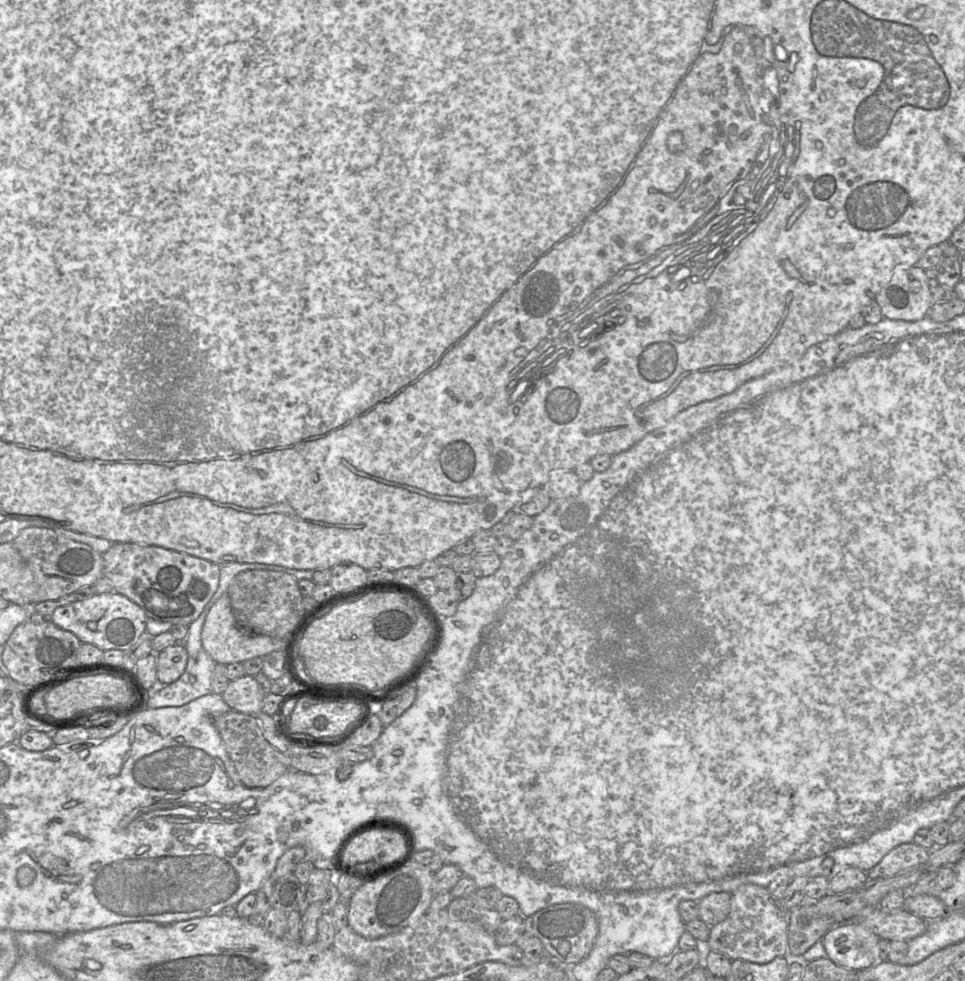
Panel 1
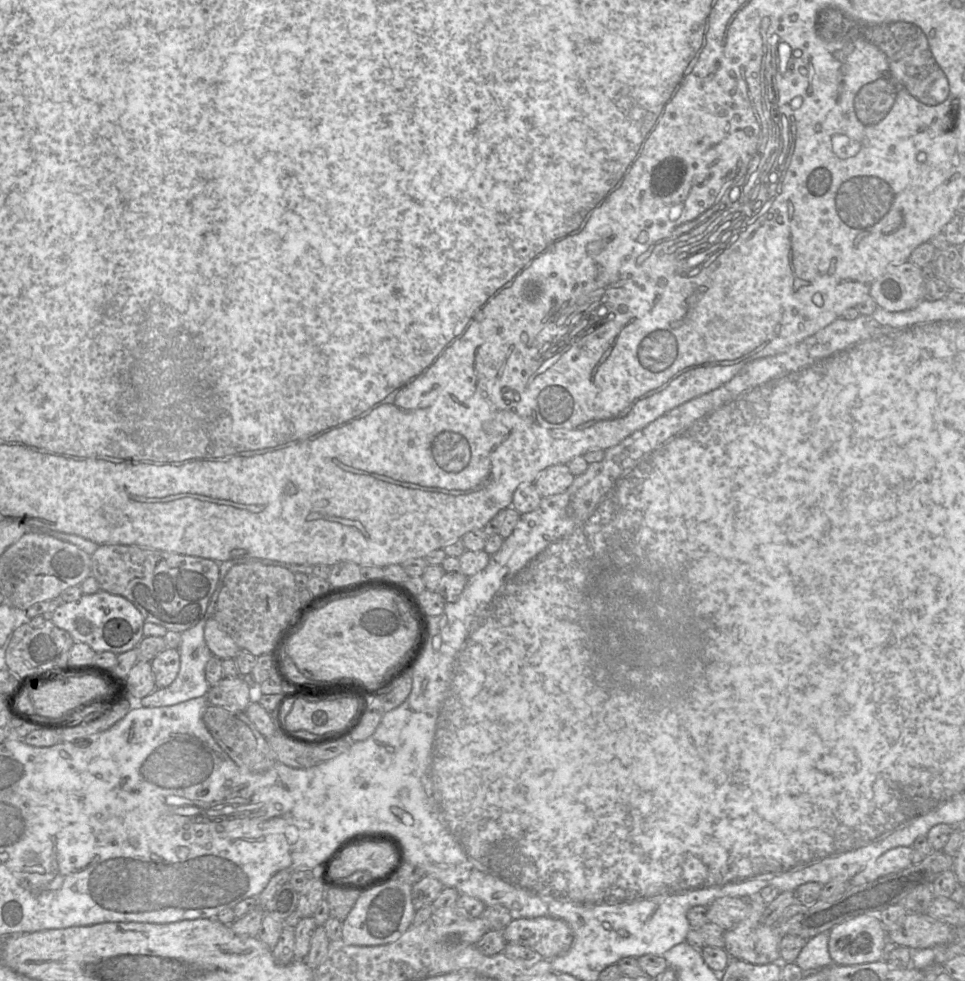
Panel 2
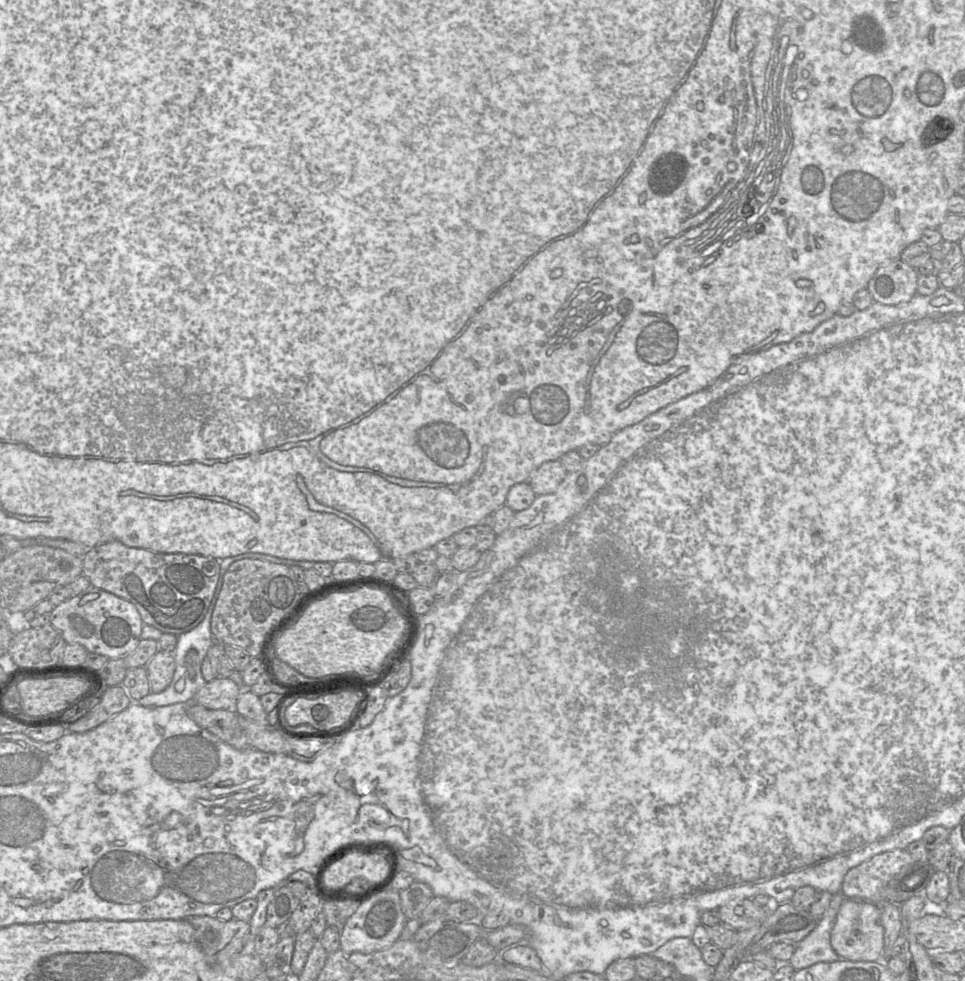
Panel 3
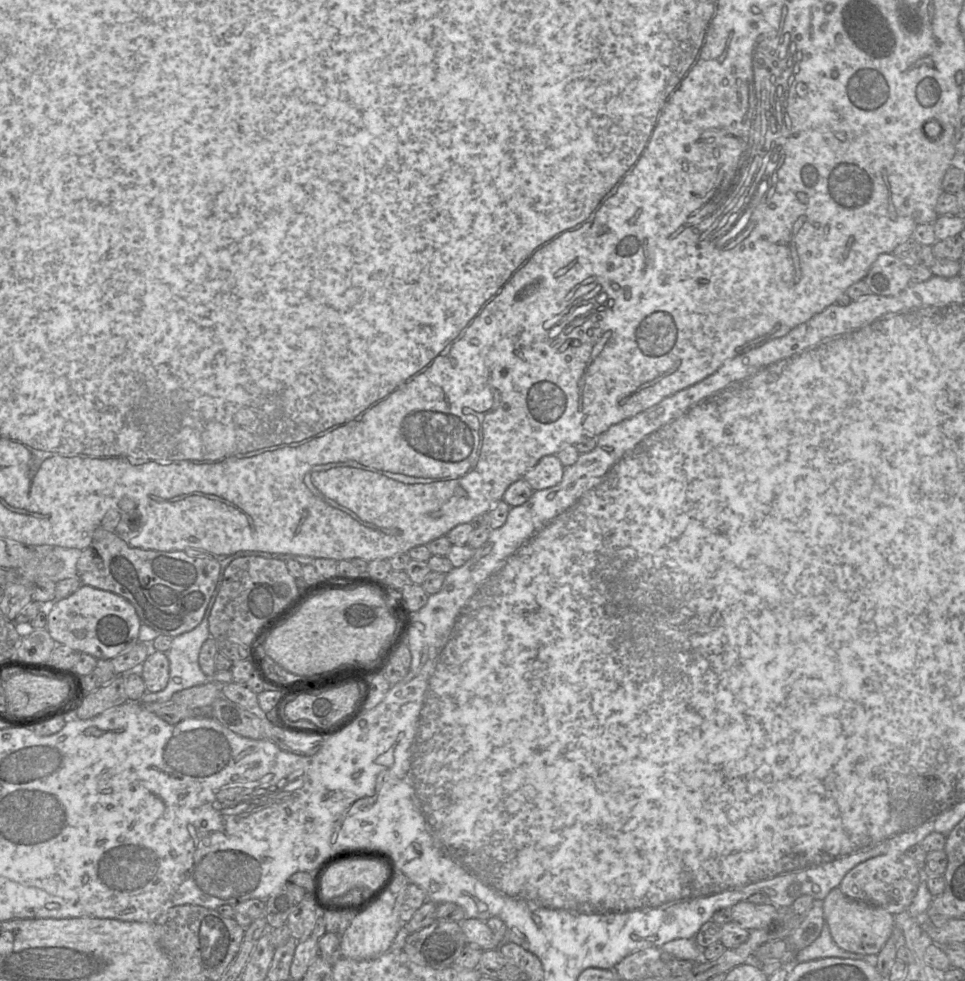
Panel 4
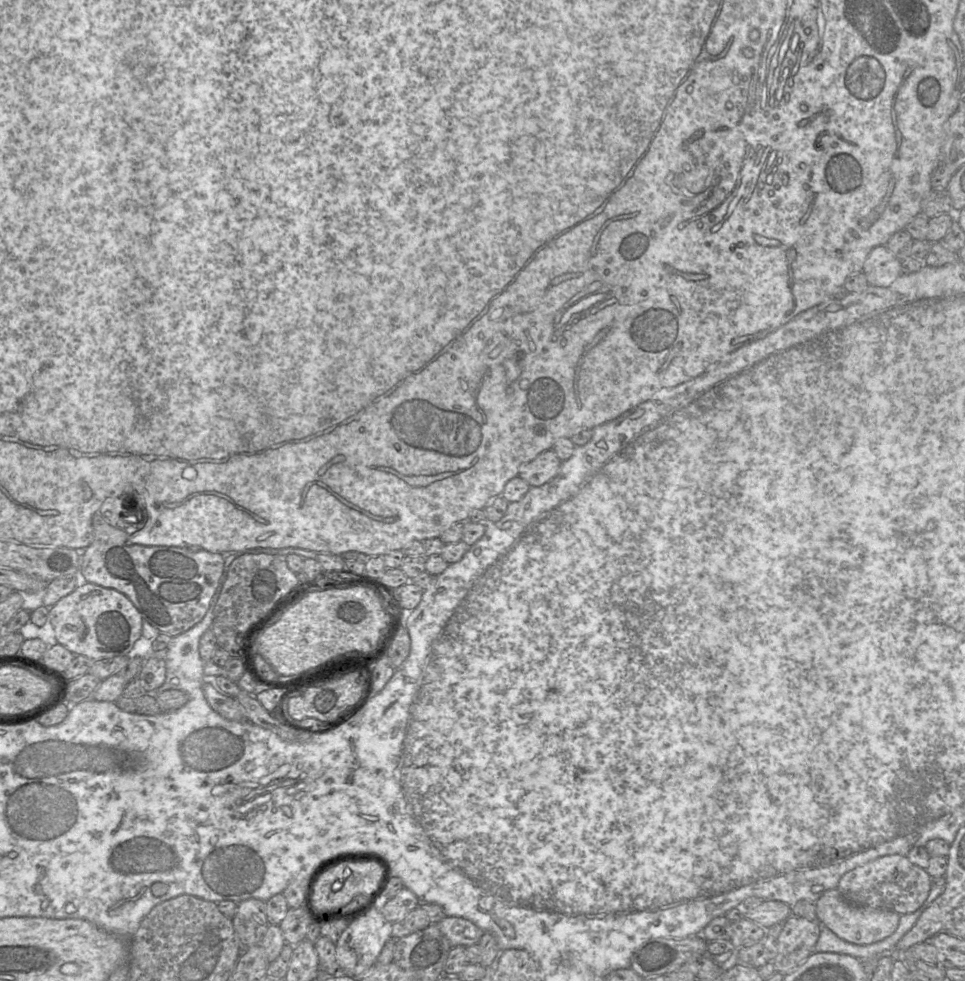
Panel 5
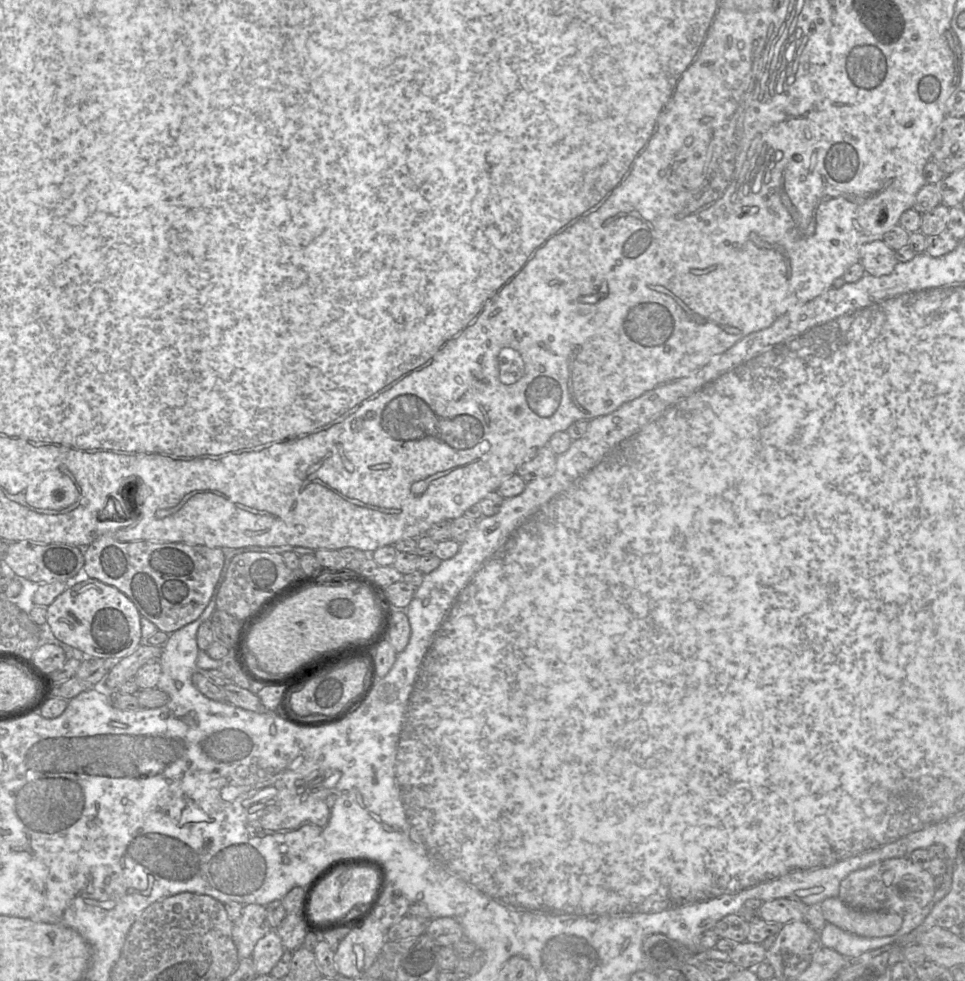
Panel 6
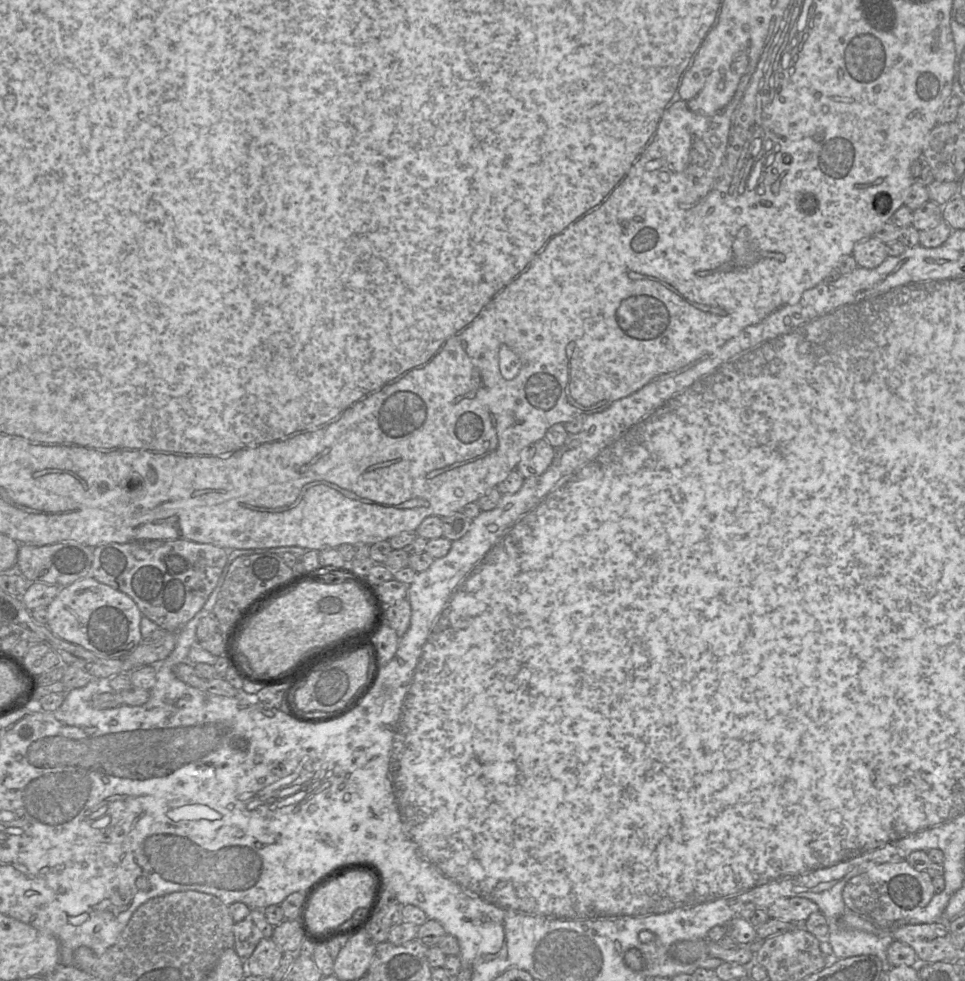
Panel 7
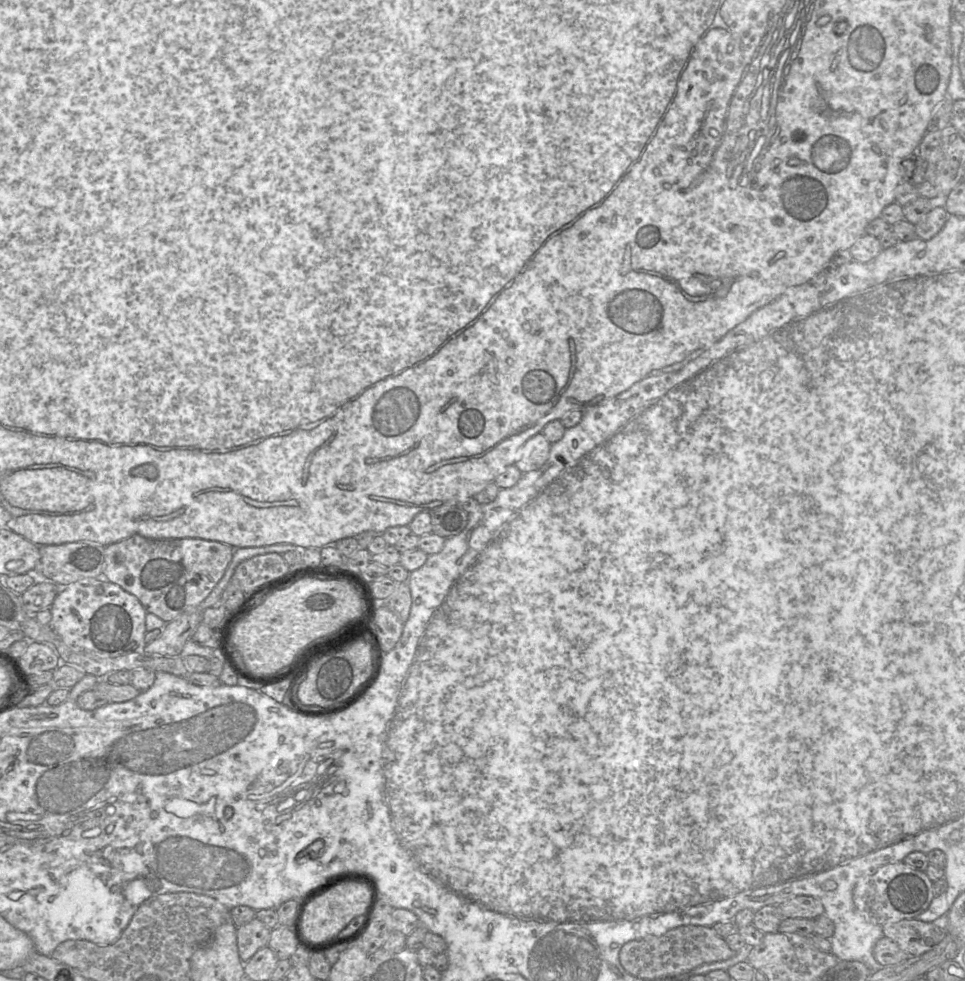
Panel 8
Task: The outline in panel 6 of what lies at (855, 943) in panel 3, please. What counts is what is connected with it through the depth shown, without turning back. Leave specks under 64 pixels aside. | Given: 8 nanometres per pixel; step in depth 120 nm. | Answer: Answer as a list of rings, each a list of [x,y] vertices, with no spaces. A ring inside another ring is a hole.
[[[839,897],[827,898],[819,907],[827,922],[862,937],[892,936],[901,928],[903,922],[903,917],[894,912],[853,909]]]

